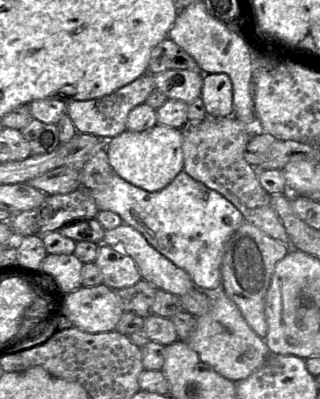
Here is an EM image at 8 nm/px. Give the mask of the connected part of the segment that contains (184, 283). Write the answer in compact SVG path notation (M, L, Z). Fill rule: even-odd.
M123 223L117 228L106 230L102 244L130 256L137 264L142 279L148 281L157 289L164 290L176 296L182 296L197 288L186 271L177 267L168 258L158 252L139 231L127 224Z

